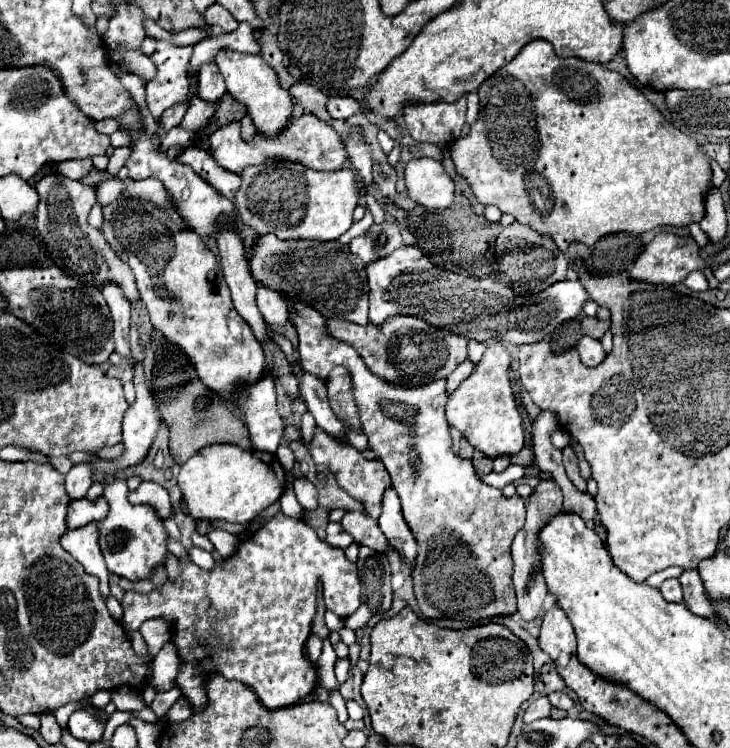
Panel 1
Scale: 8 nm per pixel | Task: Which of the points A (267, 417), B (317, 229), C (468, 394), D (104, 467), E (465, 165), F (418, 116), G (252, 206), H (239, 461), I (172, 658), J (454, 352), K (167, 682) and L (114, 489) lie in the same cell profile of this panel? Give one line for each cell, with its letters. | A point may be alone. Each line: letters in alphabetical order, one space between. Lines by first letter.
A
B G
C
D
E
F
H
I K
J
L

